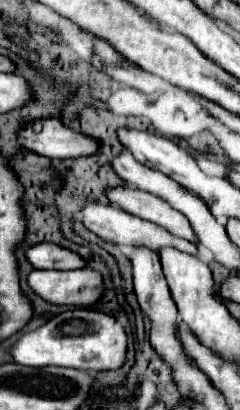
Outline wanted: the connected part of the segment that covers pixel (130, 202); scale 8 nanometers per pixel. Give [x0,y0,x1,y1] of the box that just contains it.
[108,187,198,243]

